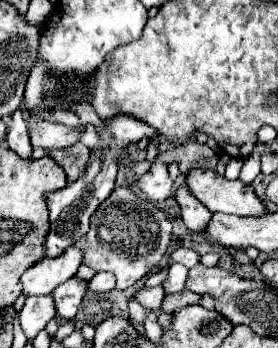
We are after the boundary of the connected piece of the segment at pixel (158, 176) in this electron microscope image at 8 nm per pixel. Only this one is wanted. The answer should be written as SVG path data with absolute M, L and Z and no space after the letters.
M156 160L152 164L152 168L138 178L136 186L150 198L150 200L166 200L168 196L172 196L172 188L174 188L174 182L168 174L168 164Z

